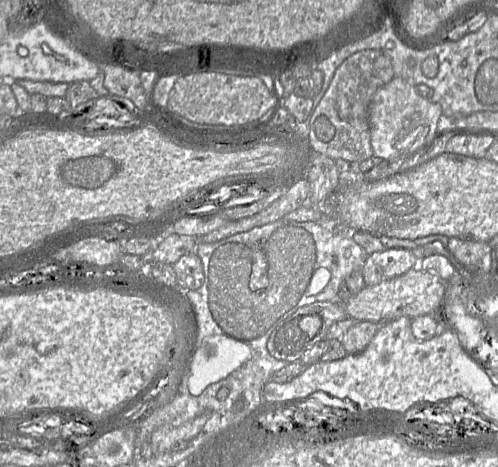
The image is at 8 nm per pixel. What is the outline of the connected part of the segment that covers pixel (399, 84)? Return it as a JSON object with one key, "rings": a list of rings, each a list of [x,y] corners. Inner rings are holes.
{"rings":[[[394,77],[374,94],[369,105],[370,143],[373,155],[384,160],[406,159],[422,151],[439,135],[441,105],[422,97],[415,87]]]}

